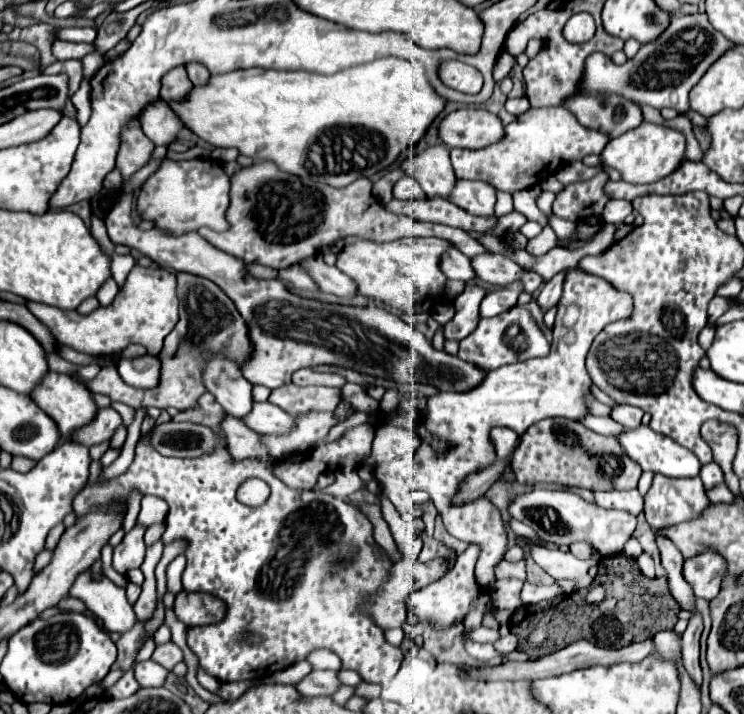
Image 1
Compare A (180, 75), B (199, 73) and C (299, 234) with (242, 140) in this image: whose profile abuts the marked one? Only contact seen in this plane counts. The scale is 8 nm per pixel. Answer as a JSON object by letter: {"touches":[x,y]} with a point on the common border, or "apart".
{"A":{"touches":[185,98]},"B":{"touches":[205,84]},"C":{"touches":[310,178]}}

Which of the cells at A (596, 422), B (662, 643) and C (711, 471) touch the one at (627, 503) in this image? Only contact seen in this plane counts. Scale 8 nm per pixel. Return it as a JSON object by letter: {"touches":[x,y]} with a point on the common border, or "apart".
{"A":"apart","B":"apart","C":"apart"}

